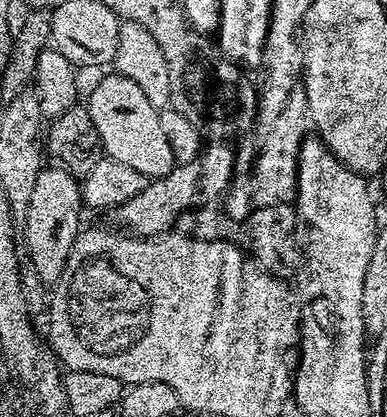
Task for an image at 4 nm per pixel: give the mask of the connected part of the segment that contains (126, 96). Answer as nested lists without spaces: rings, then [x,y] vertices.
[[[115,71],[109,73],[109,77],[102,78],[93,87],[86,100],[90,123],[98,133],[103,152],[113,161],[134,167],[143,177],[166,176],[173,167],[172,152],[166,143],[166,135],[158,128],[158,109],[142,95],[142,87],[138,87],[134,79]]]

